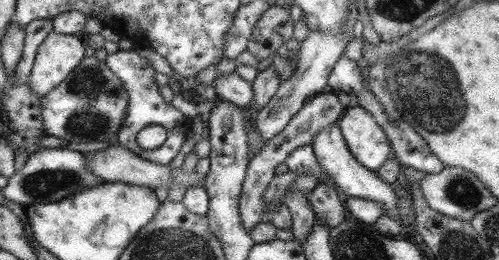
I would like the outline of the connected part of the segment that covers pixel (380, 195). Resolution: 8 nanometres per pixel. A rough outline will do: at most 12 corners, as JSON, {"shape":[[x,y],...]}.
{"shape":[[337,121],[312,142],[342,197],[380,203],[398,221],[391,184],[350,153]]}

